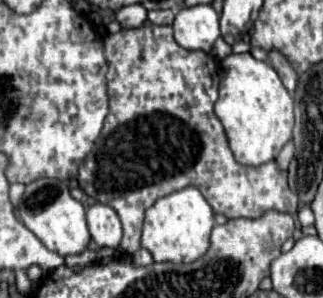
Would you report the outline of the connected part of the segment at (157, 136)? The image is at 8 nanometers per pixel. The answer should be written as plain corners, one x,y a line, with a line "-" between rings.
150,21
138,29
122,29
104,39
106,59
108,59
108,95
110,111
104,121
104,129
96,139
92,153
84,159
78,171
80,189
96,199
98,203
110,203
116,209
124,237
120,251
130,255
140,249
142,221
144,213
152,203
172,191
184,189
188,185
198,187
208,199
216,213
228,219
248,217
258,219
266,211
282,211
294,215
298,211
298,199
288,187
288,171
280,169
276,161
268,161
258,167
240,165
228,147
228,137
220,119
214,113
214,103
218,99
218,79
210,69
208,55
202,51
182,51
172,37
172,27
152,25

